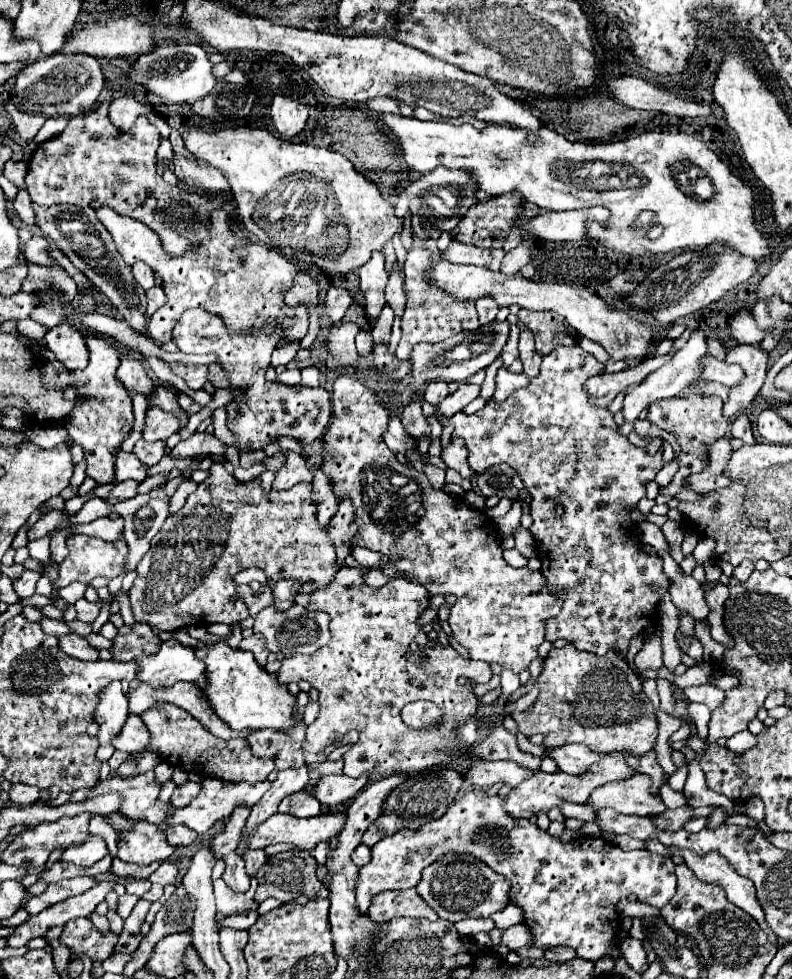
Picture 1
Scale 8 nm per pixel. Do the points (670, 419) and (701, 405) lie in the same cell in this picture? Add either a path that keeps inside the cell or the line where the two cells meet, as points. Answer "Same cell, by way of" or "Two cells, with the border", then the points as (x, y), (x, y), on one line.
Same cell, by way of (681, 406)

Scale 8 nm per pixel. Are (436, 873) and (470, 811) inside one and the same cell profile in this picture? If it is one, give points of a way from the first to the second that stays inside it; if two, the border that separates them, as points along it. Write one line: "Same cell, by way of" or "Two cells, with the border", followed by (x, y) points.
Two cells, with the border (416, 887), (421, 881), (423, 870), (432, 863), (435, 863), (447, 852), (469, 853), (487, 864)

